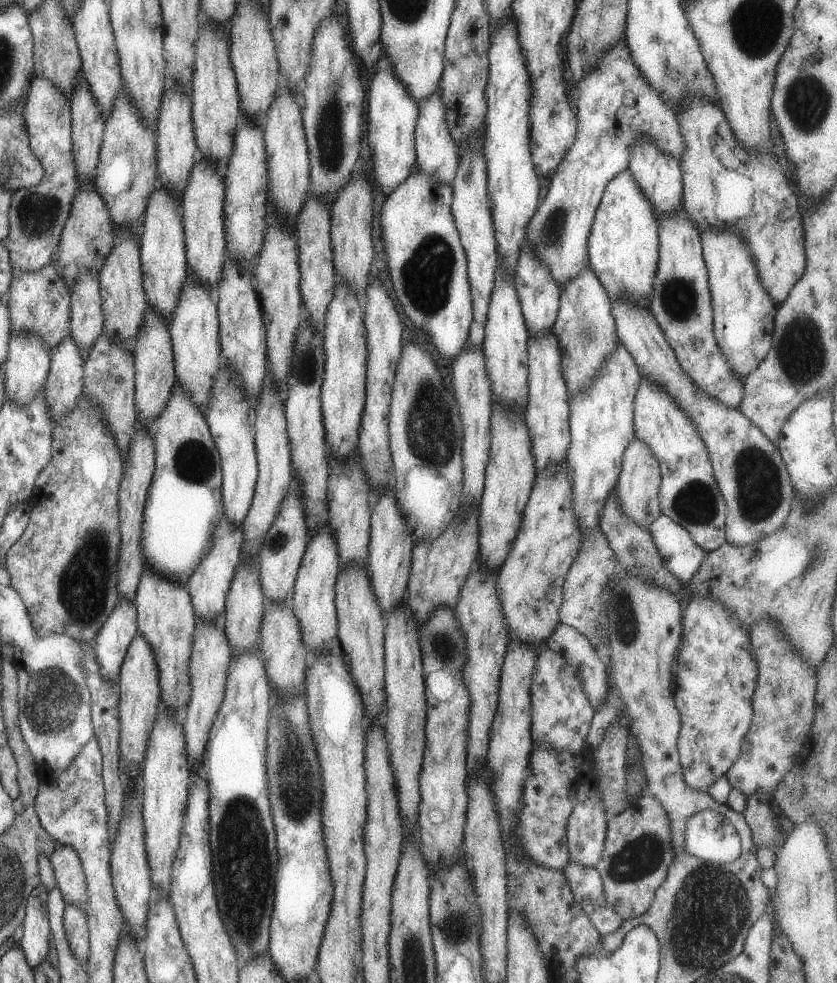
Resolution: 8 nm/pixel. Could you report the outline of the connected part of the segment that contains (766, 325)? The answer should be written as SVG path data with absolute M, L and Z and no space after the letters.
M703 230L700 240L713 313L713 338L733 374L744 379L769 352L777 305L771 302L769 294L763 290L757 270L751 264L749 252L745 250L743 238L739 234L728 230Z

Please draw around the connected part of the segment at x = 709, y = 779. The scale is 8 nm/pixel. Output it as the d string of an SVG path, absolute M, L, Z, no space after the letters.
M693 598L685 606L681 617L681 644L677 647L674 660L674 706L680 716L677 752L682 776L691 790L703 790L723 777L734 760L737 760L741 748L741 739L751 722L751 697L755 688L757 662L751 652L749 631L739 626L731 616L731 610L721 606L721 602L711 598Z

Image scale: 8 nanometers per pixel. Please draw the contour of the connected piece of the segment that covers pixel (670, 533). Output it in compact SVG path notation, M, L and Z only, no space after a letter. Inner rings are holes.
M664 514L657 516L647 529L664 569L685 584L697 572L705 550L689 538L689 532L683 526L675 524Z

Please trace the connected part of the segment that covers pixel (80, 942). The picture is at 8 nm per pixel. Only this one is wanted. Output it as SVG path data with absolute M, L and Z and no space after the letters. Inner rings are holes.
M66 903L62 916L69 949L73 957L84 964L88 958L88 919L86 913L79 905Z

